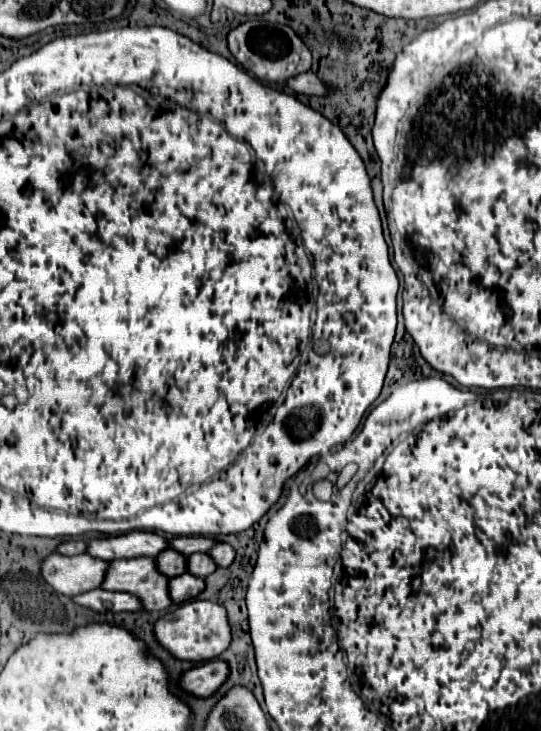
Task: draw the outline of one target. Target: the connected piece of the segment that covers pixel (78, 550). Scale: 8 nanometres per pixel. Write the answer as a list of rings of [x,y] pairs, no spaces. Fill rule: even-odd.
[[[70,540],[70,542],[64,542],[58,546],[58,552],[60,554],[66,554],[66,556],[76,556],[76,554],[84,554],[86,552],[86,542],[78,542],[78,540]]]

